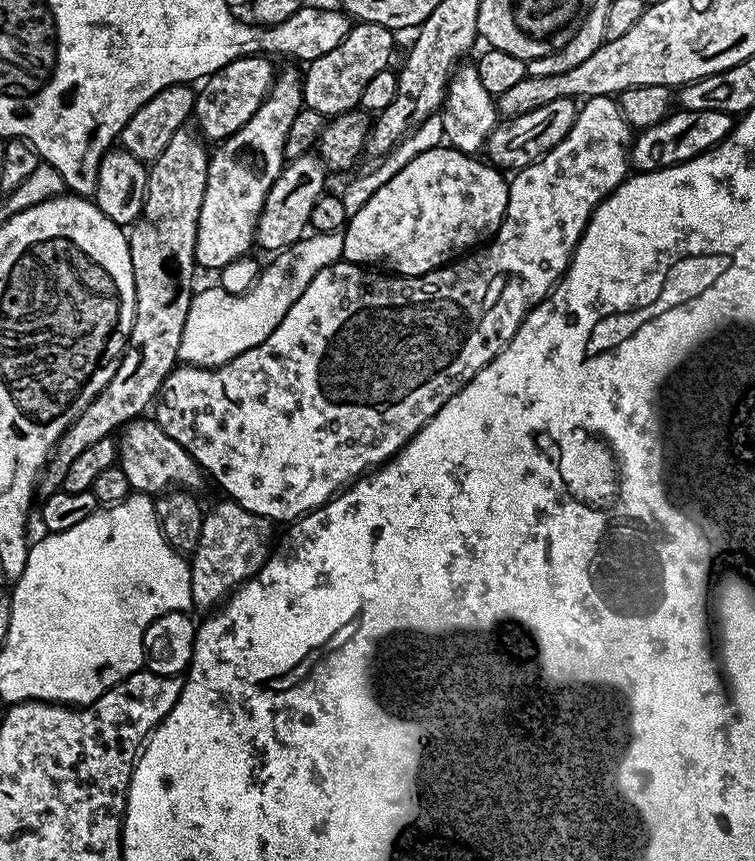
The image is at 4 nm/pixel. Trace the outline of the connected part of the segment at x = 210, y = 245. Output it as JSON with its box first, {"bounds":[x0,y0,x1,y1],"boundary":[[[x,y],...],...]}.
{"bounds":[194,68,304,269],"boundary":[[[288,68],[272,82],[268,97],[254,112],[254,118],[234,135],[227,136],[215,145],[208,157],[206,194],[202,198],[202,210],[198,210],[198,234],[194,254],[201,269],[224,268],[234,258],[242,258],[253,251],[256,242],[256,223],[262,214],[270,186],[284,169],[284,147],[290,125],[298,118],[304,102],[302,76]]]}

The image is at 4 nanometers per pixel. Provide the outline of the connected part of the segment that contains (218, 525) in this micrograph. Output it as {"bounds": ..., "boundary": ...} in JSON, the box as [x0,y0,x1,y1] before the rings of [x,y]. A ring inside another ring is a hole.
{"bounds":[190,498,274,610],"boundary":[[[227,498],[221,501],[221,504],[205,511],[202,530],[198,534],[198,546],[190,554],[190,594],[192,608],[196,610],[212,610],[227,600],[244,581],[256,575],[256,571],[271,556],[274,547],[273,521],[250,510],[242,510],[242,506]]]}

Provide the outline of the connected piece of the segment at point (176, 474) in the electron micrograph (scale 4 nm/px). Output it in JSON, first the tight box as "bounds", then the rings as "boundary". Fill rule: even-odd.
{"bounds":[118,418,206,494],"boundary":[[[137,418],[125,424],[118,436],[118,467],[130,481],[133,492],[163,494],[169,490],[197,490],[206,481],[200,463],[152,418]]]}

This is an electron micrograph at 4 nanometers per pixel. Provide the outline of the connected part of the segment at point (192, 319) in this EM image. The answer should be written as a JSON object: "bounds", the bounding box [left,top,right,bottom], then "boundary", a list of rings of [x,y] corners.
{"bounds":[178,232,341,368],"boundary":[[[318,232],[305,235],[304,239],[296,243],[290,250],[289,256],[292,257],[288,260],[288,272],[280,264],[272,264],[269,268],[267,265],[261,271],[258,282],[254,282],[254,286],[250,290],[246,290],[246,294],[230,294],[218,286],[204,288],[201,292],[199,289],[190,302],[190,310],[186,314],[186,326],[182,326],[182,342],[178,346],[180,360],[185,365],[194,368],[217,368],[238,358],[238,354],[258,346],[266,338],[270,338],[270,334],[276,329],[278,322],[282,322],[282,318],[286,318],[286,310],[290,310],[290,306],[294,306],[294,302],[300,297],[302,290],[306,290],[306,286],[314,278],[314,274],[318,274],[318,270],[341,259],[341,233]]]}

